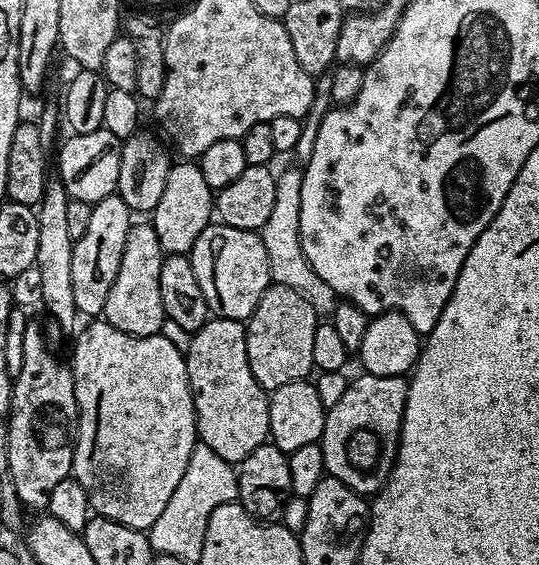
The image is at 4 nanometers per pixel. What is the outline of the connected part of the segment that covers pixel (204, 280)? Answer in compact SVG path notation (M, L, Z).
M209 224L192 246L190 257L198 288L202 288L209 311L217 318L247 320L272 282L264 241L255 230Z

